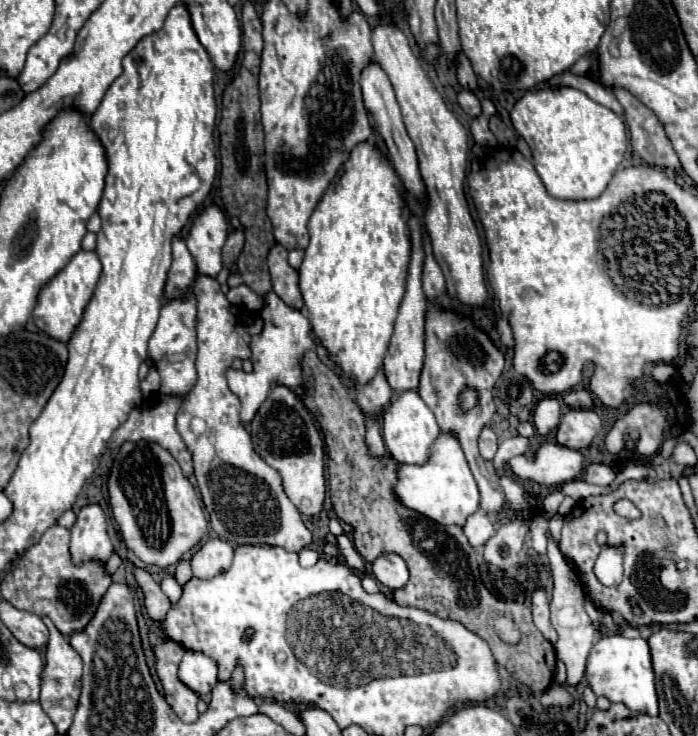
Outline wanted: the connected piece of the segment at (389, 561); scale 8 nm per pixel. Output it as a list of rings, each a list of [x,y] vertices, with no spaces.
[[[381,554],[371,562],[373,576],[387,588],[403,588],[407,584],[407,564],[399,554]]]

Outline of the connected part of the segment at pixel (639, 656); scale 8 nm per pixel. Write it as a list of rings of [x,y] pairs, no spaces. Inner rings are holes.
[[[609,636],[595,642],[587,660],[587,682],[597,696],[605,696],[611,702],[623,702],[633,712],[643,712],[657,716],[657,692],[655,692],[655,672],[651,664],[651,648],[645,638],[625,638]]]

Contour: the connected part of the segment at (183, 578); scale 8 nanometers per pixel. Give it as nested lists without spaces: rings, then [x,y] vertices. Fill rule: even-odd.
[[[181,562],[181,564],[177,564],[177,570],[175,570],[175,580],[179,582],[179,586],[185,586],[189,580],[191,580],[191,566],[189,566],[189,562]]]

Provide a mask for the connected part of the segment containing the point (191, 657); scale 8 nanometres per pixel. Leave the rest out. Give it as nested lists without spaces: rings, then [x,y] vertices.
[[[187,650],[179,664],[181,682],[187,684],[193,692],[197,692],[201,696],[209,694],[213,690],[213,686],[219,682],[217,672],[219,672],[217,662],[203,652]]]

